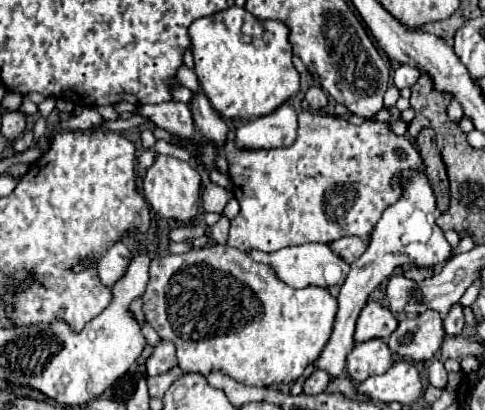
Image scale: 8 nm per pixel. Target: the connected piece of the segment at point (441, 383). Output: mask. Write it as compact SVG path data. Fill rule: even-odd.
M434 360L428 368L428 380L436 388L444 388L448 382L448 372L444 370L444 364L440 360Z

